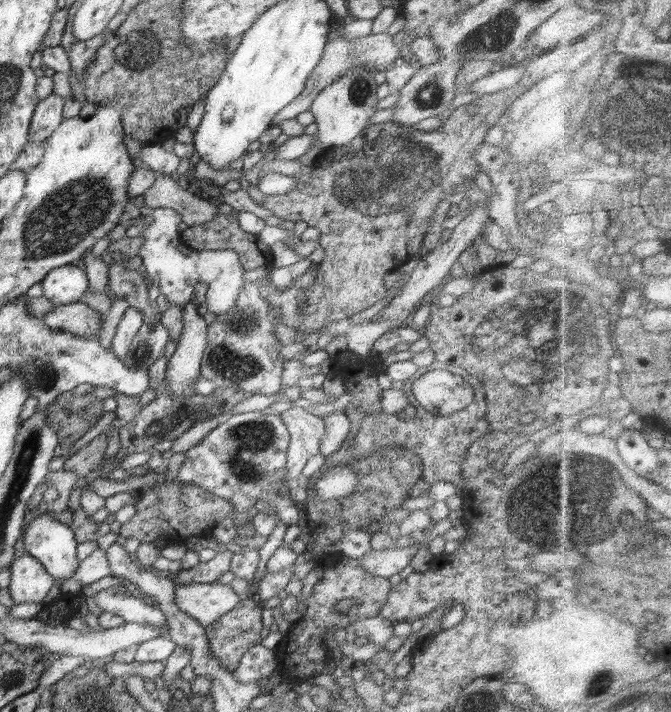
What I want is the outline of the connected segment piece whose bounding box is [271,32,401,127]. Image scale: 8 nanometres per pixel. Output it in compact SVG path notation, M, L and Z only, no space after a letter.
M387 32L371 33L366 37L360 37L358 39L352 38L350 41L339 36L334 40L326 42L324 52L322 52L322 58L320 58L320 62L316 64L316 68L312 70L312 74L308 76L304 90L290 104L280 109L280 112L278 112L271 121L271 127L279 126L285 120L297 118L300 114L309 112L312 101L318 96L318 93L322 92L322 89L326 88L326 86L338 80L338 77L342 77L348 69L364 67L364 69L368 69L372 72L385 71L389 66L392 66L398 58L401 58L400 44L393 42L392 35Z

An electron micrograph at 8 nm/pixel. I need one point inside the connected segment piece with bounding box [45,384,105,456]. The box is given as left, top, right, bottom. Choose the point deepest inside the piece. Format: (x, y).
(63, 414)

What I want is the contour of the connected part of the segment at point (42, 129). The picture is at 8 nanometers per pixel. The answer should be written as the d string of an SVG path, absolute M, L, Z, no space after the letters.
M52 93L39 99L29 127L29 141L43 142L56 131L63 120L64 97Z

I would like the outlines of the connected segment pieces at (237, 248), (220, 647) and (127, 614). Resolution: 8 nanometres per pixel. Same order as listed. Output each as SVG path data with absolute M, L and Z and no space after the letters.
M218 214L201 225L194 225L181 232L184 244L196 251L235 251L239 255L240 265L244 271L270 267L273 260L270 248L260 240L259 234L250 234L239 225L239 218L232 214Z
M254 597L242 599L230 613L205 627L210 649L229 672L233 672L242 654L261 643L262 605Z
M107 589L102 592L94 594L94 599L98 604L98 607L104 609L104 613L114 614L120 616L125 623L133 623L138 625L149 625L154 629L160 629L161 627L167 626L167 617L152 604L146 603L143 598L124 598L122 594L113 595L112 589Z

